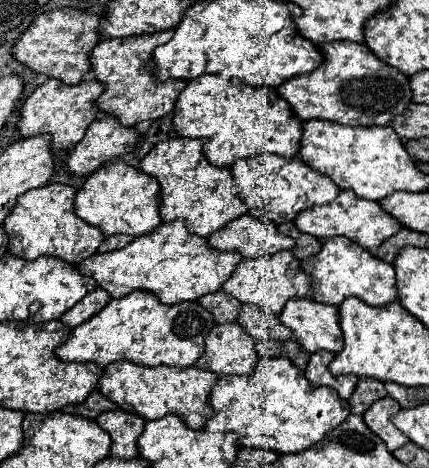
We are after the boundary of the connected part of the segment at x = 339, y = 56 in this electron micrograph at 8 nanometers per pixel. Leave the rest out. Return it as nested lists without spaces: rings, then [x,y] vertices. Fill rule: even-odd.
[[[327,42],[317,46],[323,54],[323,64],[309,74],[293,76],[277,86],[277,94],[291,106],[299,120],[319,118],[345,126],[387,126],[397,112],[411,104],[409,78],[377,60],[365,44],[357,42]]]

